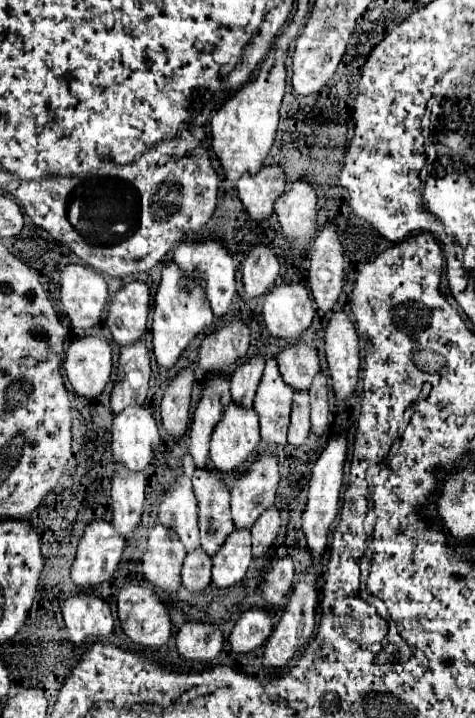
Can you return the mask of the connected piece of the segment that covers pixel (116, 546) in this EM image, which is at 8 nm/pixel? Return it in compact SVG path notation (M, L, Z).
M96 519L84 529L72 565L72 581L82 589L92 589L112 579L124 551L124 539L108 521Z

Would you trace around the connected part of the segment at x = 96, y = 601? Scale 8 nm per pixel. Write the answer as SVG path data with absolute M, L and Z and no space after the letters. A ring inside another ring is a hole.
M92 591L68 597L62 617L72 645L82 645L88 637L110 637L114 633L114 619L106 601Z

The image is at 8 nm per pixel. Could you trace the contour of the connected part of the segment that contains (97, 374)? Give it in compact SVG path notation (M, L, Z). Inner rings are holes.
M86 335L76 339L66 353L66 377L72 389L86 399L96 399L112 373L112 349L104 335Z

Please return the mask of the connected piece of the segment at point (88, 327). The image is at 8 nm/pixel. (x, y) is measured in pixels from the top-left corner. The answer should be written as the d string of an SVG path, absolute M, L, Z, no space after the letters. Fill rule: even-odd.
M68 265L60 273L60 301L76 333L94 333L102 321L102 309L108 301L104 277L84 265Z

